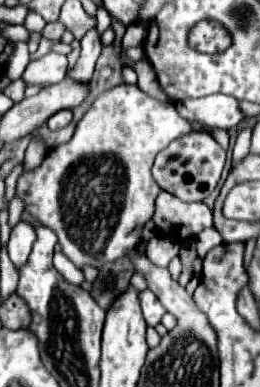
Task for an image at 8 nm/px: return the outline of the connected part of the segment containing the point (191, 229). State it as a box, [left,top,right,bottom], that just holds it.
[151,191,213,243]

